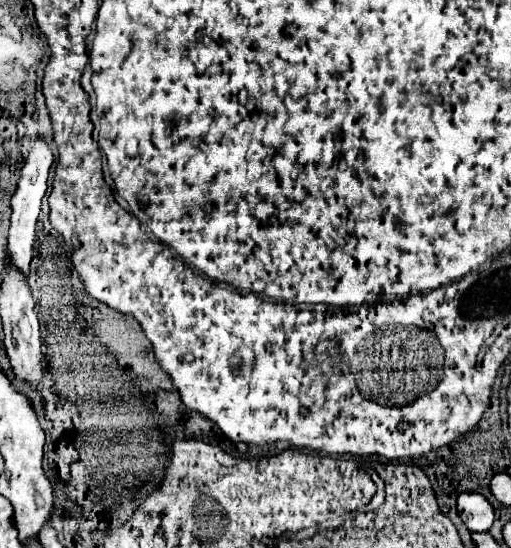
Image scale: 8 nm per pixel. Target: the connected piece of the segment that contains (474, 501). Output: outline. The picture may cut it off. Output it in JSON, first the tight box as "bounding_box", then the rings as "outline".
{"bounding_box":[458,492,494,532],"outline":[[[462,492],[458,496],[458,516],[470,532],[488,532],[494,522],[494,508],[482,494]]]}

